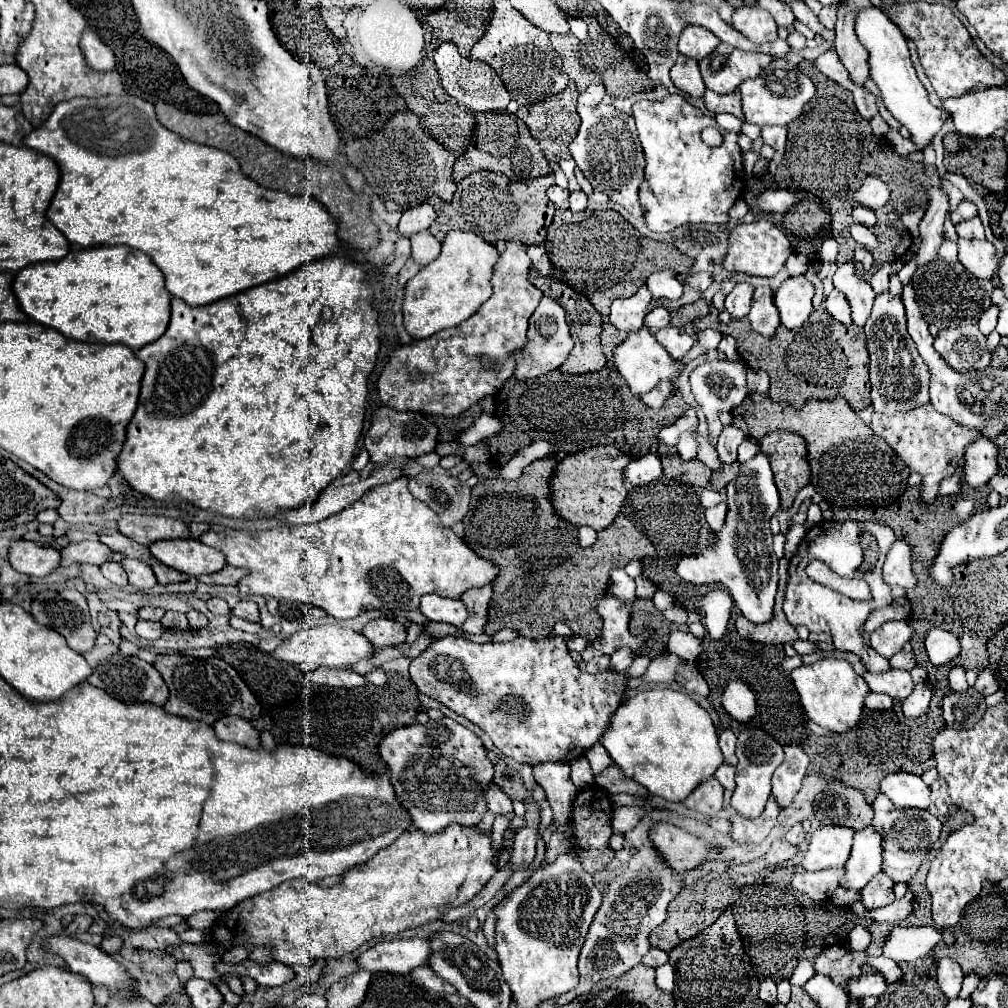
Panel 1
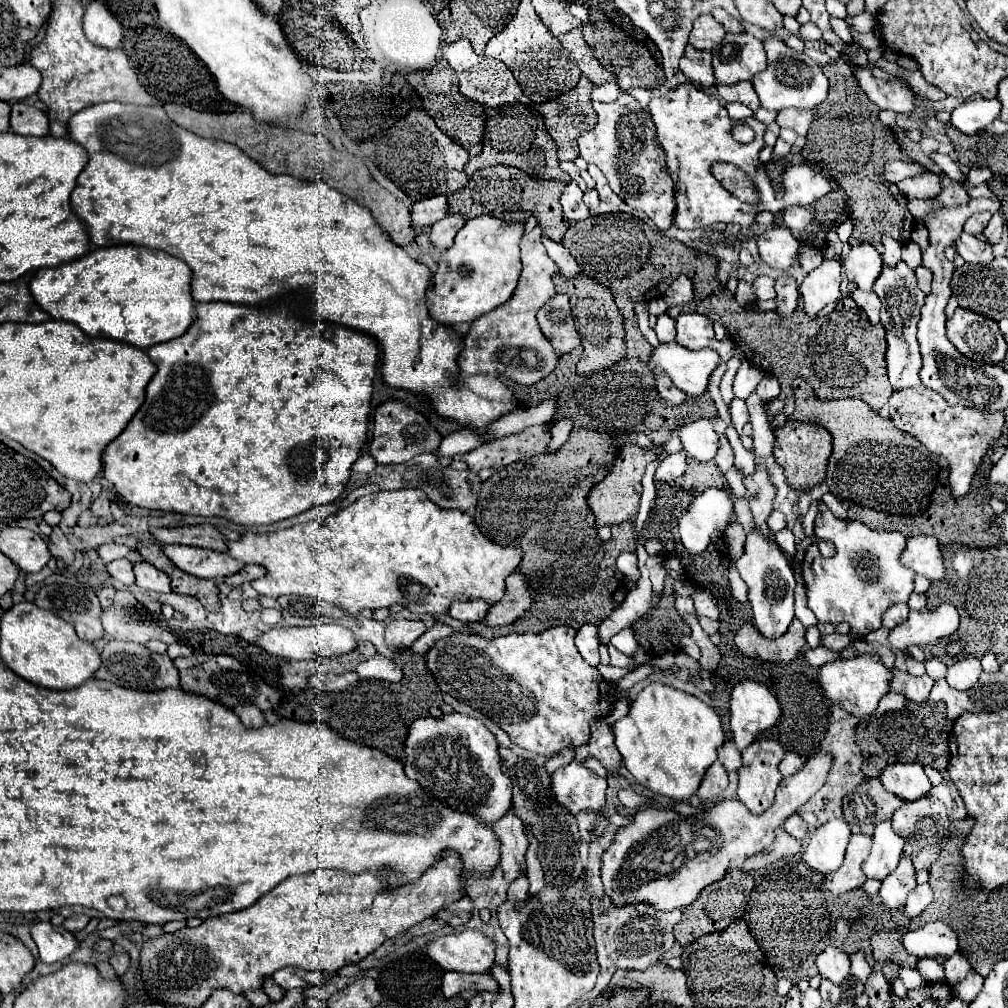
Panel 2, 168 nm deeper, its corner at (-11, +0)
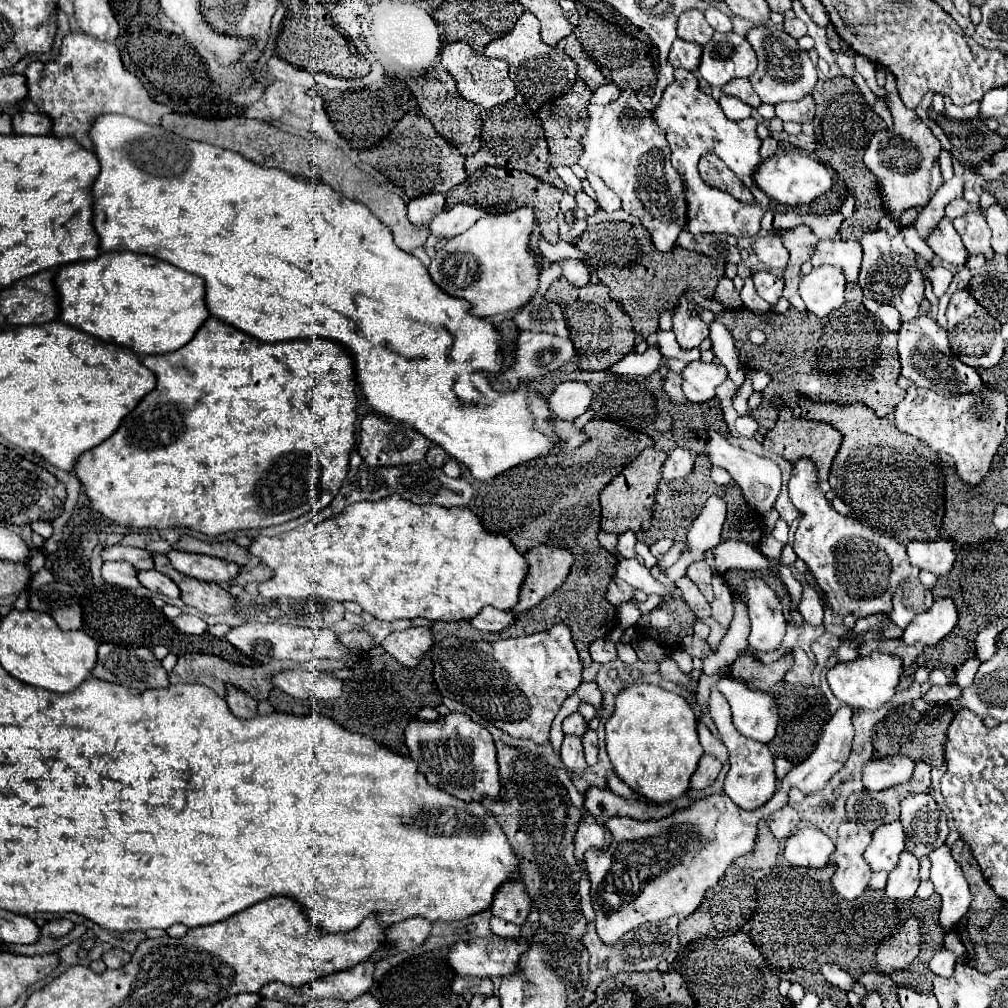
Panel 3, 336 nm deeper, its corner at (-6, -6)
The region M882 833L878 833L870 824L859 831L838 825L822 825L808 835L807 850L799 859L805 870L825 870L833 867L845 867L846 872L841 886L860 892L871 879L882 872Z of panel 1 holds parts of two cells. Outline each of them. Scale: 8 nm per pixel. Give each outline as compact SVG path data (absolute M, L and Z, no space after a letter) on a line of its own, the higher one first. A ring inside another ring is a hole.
M871 824L855 832L841 886L860 892L877 873L882 872L882 840L882 833Z
M822 825L808 835L807 850L799 859L805 870L843 867L854 843L855 830L838 825Z

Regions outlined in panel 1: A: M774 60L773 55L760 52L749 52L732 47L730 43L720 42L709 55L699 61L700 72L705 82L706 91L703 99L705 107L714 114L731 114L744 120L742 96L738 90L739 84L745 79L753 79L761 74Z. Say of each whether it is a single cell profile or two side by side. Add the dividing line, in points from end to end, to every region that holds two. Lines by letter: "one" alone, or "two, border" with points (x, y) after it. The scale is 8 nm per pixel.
A: two, border (706, 89), (708, 88), (720, 94), (737, 90)

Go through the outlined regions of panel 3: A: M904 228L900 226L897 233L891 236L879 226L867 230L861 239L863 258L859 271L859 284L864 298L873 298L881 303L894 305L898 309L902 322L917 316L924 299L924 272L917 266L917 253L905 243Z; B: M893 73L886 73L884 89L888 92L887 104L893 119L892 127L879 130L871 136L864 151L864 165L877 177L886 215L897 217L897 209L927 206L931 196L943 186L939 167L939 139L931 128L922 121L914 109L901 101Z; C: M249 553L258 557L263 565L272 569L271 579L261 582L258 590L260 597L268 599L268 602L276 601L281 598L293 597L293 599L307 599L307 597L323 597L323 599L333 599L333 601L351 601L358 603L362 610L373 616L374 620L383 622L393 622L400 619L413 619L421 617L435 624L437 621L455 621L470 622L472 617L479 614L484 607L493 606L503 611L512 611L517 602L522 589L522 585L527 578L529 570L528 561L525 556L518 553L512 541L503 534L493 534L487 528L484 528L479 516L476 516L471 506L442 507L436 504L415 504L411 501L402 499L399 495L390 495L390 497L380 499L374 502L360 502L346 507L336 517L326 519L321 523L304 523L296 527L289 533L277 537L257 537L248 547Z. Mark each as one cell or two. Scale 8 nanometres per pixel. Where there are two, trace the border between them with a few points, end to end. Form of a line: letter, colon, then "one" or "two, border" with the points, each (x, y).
A: one
B: one
C: one

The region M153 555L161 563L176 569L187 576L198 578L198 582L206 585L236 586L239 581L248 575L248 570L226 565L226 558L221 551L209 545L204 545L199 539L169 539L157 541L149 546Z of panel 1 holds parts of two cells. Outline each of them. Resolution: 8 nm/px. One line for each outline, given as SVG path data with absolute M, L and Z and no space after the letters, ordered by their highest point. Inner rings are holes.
M169 539L157 541L149 546L161 563L187 576L198 578L205 574L223 570L226 558L221 551L204 545L199 539Z
M226 565L217 573L205 574L198 577L198 582L206 585L236 586L239 581L248 575L248 570Z

